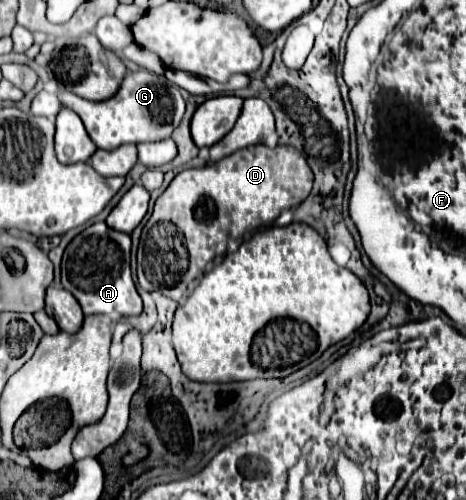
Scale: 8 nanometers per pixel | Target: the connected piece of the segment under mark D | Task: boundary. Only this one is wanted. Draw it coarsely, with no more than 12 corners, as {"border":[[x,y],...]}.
{"border":[[295,146],[179,172],[153,218],[185,236],[179,300],[227,244],[311,194]]}

